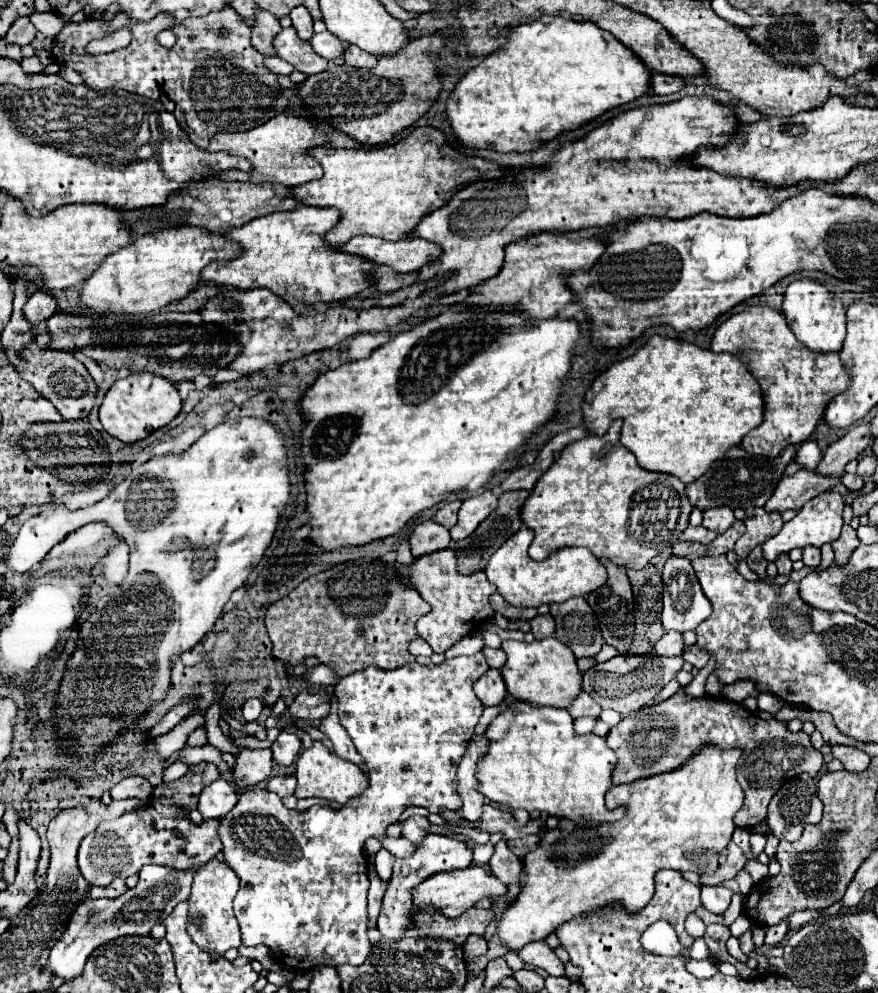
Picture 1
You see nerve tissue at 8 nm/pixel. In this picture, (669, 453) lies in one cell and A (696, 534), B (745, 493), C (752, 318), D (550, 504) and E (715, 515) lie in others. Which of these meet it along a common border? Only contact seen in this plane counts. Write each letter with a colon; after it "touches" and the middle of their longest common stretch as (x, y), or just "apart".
A: apart
B: touches (711, 464)
C: touches (756, 380)
D: touches (634, 454)
E: apart

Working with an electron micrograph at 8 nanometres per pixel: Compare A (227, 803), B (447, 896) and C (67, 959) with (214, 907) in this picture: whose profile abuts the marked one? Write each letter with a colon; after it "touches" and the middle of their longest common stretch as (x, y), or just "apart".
A: apart
B: apart
C: touches (191, 882)

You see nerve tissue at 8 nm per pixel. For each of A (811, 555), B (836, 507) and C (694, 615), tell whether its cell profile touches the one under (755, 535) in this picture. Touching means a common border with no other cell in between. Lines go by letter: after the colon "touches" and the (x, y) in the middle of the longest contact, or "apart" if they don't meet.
A: apart
B: touches (773, 534)
C: apart

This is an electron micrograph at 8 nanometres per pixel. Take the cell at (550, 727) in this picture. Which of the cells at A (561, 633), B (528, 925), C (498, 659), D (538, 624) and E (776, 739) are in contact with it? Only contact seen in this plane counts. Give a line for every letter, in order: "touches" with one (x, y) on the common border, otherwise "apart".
A: apart
B: touches (607, 807)
C: apart
D: apart
E: touches (615, 755)

